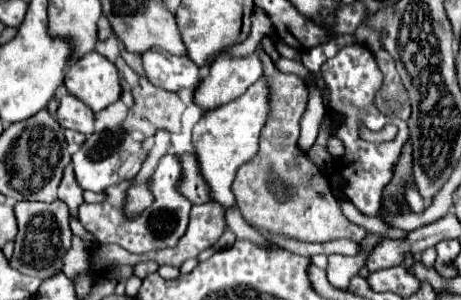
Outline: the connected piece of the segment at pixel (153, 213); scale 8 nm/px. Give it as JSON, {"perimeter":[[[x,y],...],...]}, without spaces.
{"perimeter":[[[164,155],[154,171],[154,177],[150,177],[150,191],[154,195],[154,203],[144,209],[136,217],[128,217],[124,211],[126,193],[132,185],[132,181],[122,181],[118,185],[112,185],[106,189],[106,199],[102,203],[80,205],[80,223],[98,239],[98,243],[116,243],[124,247],[130,253],[150,253],[156,249],[174,247],[178,239],[186,233],[188,227],[188,213],[192,203],[182,197],[176,191],[176,183],[180,179],[180,163],[174,155]]]}

